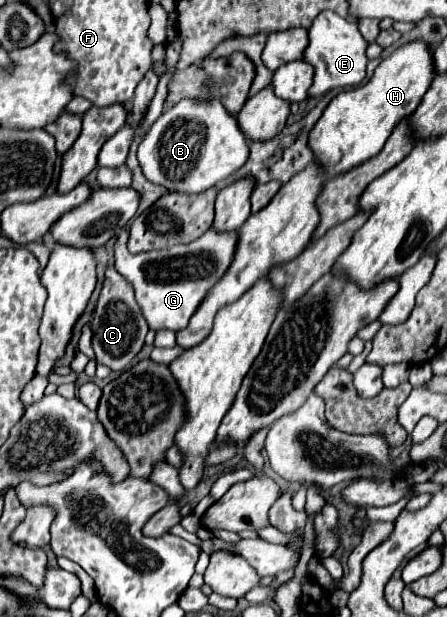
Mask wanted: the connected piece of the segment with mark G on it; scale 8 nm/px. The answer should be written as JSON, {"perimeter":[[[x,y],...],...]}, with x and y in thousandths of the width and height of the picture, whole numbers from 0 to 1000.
{"perimeter":[[[282,371],[264,374],[260,381],[255,433],[300,465],[304,488],[313,491],[336,533],[345,536],[407,536],[421,530],[421,520],[443,504],[456,478],[465,478],[479,459],[488,459],[488,452],[510,439],[532,397],[532,374],[492,378],[483,371],[465,371],[430,394],[389,397],[367,407],[295,413],[284,402],[286,382]]]}

